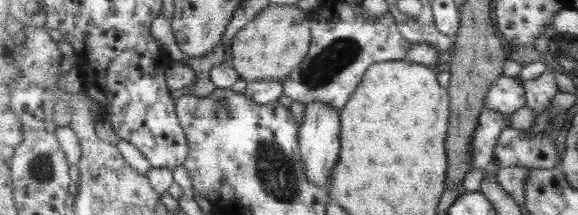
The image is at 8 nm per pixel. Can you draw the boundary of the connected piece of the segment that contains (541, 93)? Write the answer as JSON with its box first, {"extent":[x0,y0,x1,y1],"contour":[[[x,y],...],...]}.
{"extent":[522,70,560,118],"contour":[[[546,70],[537,79],[522,82],[527,94],[527,107],[536,112],[535,118],[547,110],[554,96],[560,92],[557,76]]]}

